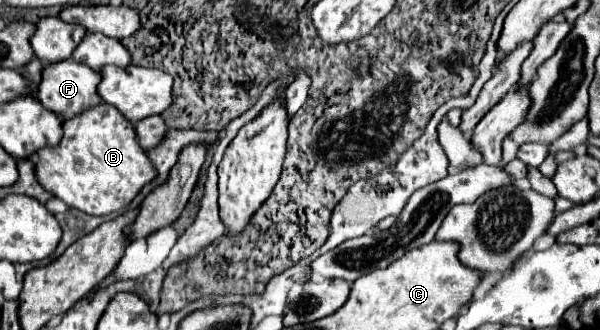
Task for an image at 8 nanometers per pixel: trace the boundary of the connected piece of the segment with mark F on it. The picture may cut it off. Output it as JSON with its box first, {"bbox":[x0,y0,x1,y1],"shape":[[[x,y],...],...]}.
{"bbox":[37,58,101,120],"shape":[[[67,58],[65,62],[53,62],[53,66],[45,66],[41,76],[43,78],[37,90],[37,100],[47,110],[59,114],[63,120],[101,102],[101,98],[97,96],[97,84],[101,82],[101,74],[91,70],[89,66],[81,66],[79,62],[73,62],[71,58]]]}

